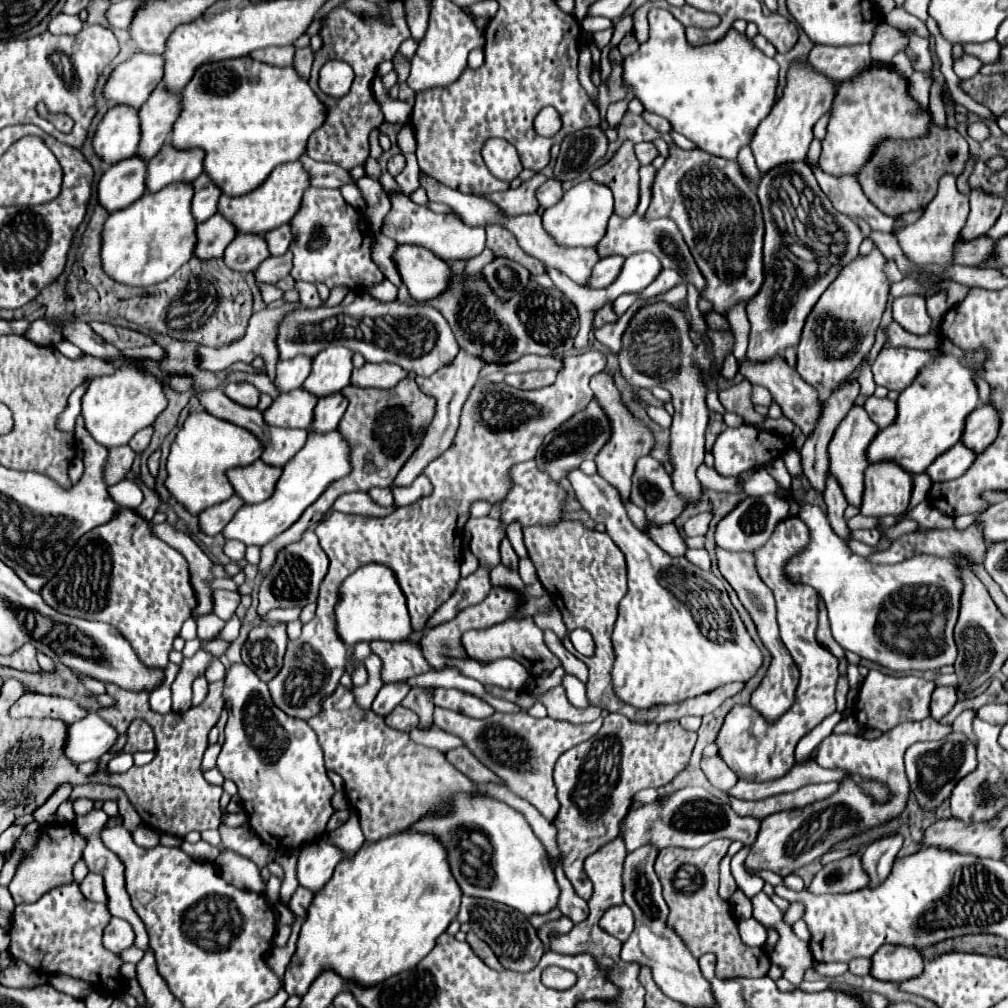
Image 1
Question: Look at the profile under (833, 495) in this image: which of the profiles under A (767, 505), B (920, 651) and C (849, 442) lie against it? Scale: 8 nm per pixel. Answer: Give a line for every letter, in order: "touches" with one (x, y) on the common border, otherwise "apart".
A: apart
B: touches (833, 530)
C: touches (840, 488)

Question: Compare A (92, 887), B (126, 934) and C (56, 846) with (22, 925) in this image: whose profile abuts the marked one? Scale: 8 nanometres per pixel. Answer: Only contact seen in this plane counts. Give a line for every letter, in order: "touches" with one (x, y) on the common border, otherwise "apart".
A: touches (87, 898)
B: touches (102, 941)
C: touches (44, 894)

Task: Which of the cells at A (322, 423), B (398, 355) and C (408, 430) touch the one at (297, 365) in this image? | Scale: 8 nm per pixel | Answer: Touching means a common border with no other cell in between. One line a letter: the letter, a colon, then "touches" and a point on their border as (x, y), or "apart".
A: apart
B: touches (296, 356)
C: apart

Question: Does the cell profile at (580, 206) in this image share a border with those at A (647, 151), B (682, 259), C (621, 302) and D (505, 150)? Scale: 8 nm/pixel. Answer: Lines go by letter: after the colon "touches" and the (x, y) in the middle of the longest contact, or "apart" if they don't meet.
A: apart
B: touches (606, 230)
C: apart
D: apart

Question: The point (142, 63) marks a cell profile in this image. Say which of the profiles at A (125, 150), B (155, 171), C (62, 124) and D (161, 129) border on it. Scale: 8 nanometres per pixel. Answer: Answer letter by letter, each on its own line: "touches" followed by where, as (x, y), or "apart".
A: touches (125, 104)
B: apart
C: apart
D: touches (148, 96)

